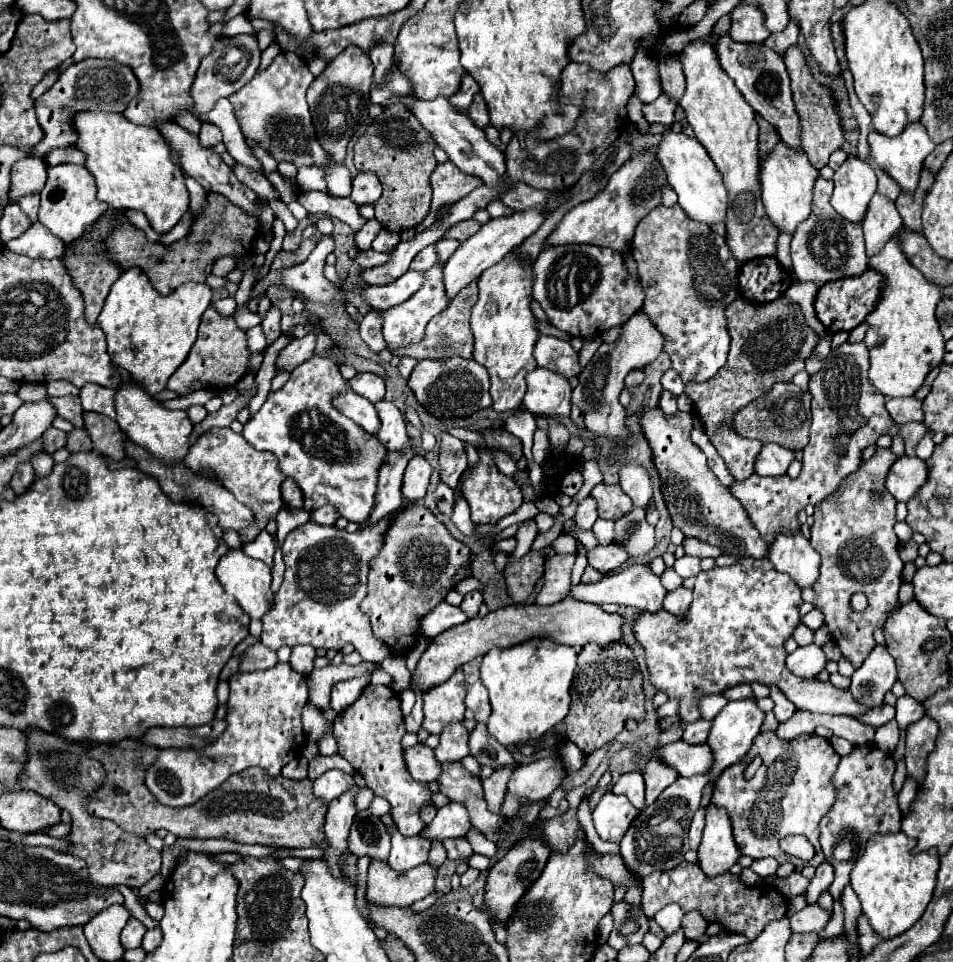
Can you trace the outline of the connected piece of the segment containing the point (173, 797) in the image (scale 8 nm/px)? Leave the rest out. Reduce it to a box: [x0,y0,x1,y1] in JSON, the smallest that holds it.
[146,663,308,807]

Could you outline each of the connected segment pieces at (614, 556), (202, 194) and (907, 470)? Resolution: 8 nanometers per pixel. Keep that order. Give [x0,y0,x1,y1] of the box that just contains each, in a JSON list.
[[586,543,628,575],[182,171,208,217],[886,455,926,501]]

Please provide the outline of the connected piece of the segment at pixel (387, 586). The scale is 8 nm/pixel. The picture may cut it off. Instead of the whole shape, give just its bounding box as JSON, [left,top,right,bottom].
[360,501,470,655]

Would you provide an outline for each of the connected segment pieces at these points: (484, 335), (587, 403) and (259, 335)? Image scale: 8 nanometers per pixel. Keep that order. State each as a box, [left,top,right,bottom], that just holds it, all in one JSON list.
[[472,248,540,411],[572,311,662,441],[246,325,266,353]]

